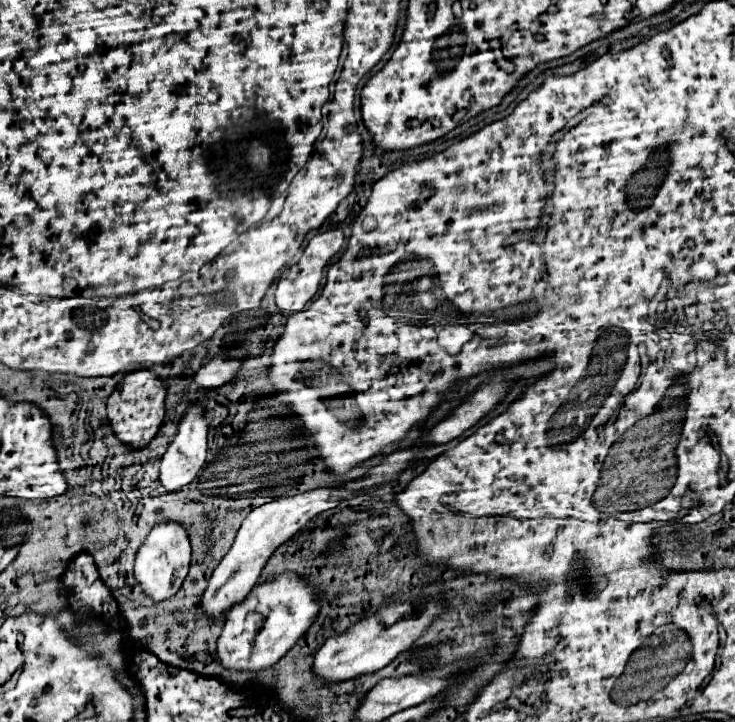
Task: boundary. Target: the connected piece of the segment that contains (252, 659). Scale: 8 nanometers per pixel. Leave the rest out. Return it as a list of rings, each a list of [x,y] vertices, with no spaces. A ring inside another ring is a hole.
[[[282,573],[272,581],[256,585],[248,597],[234,605],[218,639],[216,659],[224,669],[258,673],[270,669],[308,631],[318,615],[314,591],[296,573]]]

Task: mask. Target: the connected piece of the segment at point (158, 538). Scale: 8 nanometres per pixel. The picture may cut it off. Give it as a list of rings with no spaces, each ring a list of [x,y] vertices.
[[[168,521],[168,523],[156,525],[150,531],[150,535],[146,537],[146,541],[142,543],[142,547],[138,549],[134,577],[146,597],[150,597],[152,601],[164,601],[164,599],[170,599],[180,589],[180,585],[188,573],[188,567],[190,567],[188,533],[182,525]]]

